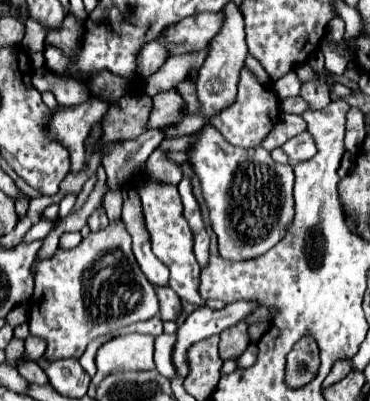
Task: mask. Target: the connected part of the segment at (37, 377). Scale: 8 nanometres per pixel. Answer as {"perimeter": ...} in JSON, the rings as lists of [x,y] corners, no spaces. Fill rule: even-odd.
{"perimeter":[[[20,361],[16,369],[28,383],[36,383],[36,385],[46,385],[48,383],[46,373],[34,361]]]}

